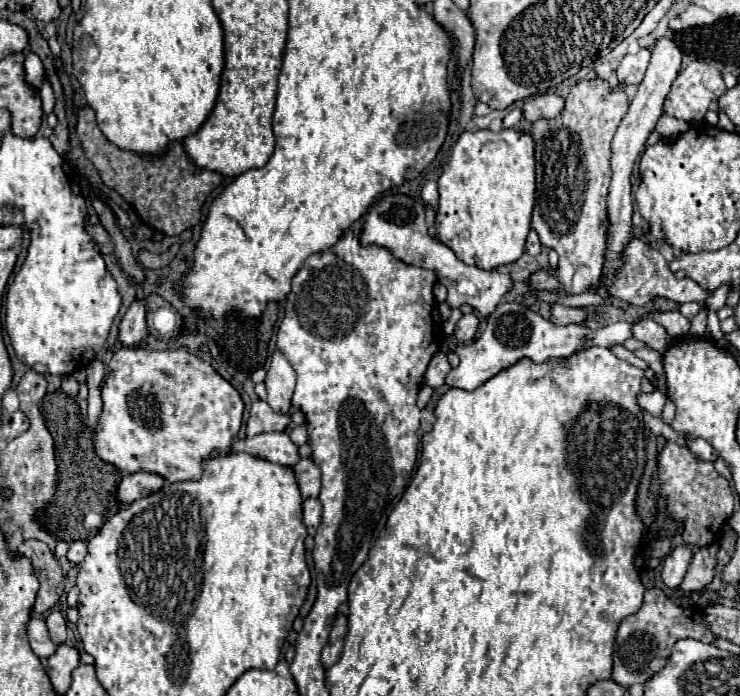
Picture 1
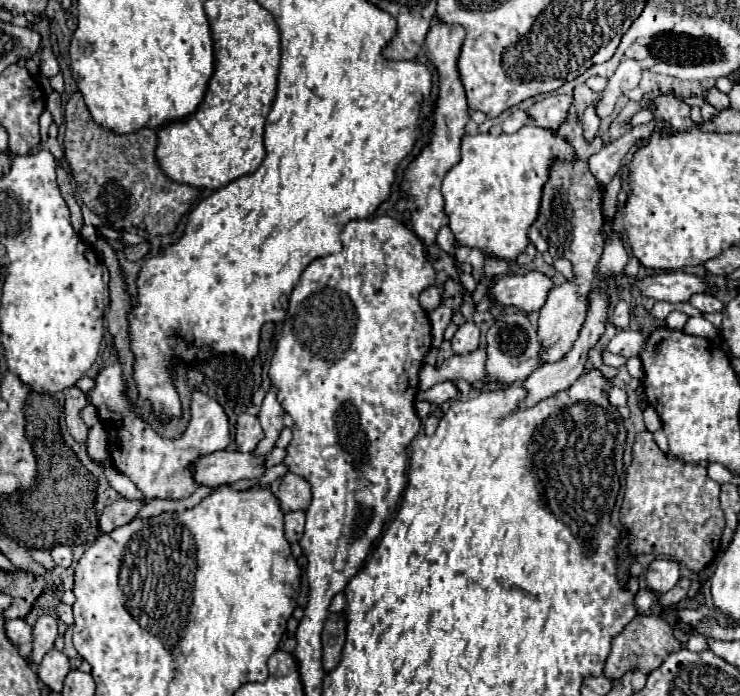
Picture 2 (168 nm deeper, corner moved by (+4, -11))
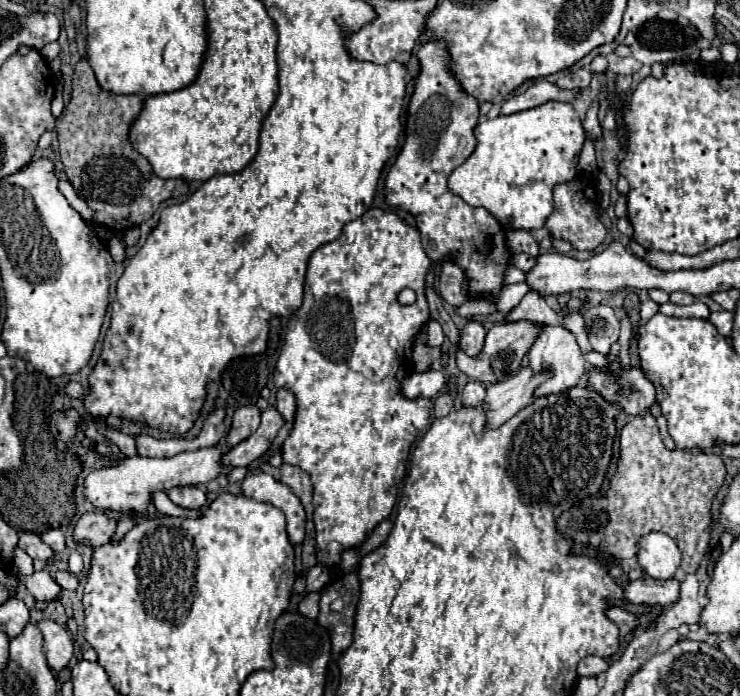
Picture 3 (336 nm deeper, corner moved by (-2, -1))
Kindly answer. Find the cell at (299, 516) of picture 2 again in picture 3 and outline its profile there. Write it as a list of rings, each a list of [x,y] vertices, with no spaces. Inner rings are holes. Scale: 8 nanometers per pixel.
[[[253,472],[247,474],[241,482],[241,494],[259,500],[259,502],[267,502],[273,504],[275,508],[279,508],[285,514],[287,520],[287,534],[289,534],[289,542],[291,544],[301,544],[303,536],[305,536],[305,510],[301,500],[279,480],[275,480],[273,476],[265,474],[265,472]]]

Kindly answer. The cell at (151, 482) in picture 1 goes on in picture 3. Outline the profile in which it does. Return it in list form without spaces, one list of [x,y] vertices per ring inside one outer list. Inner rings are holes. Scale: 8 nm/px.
[[[95,510],[95,512],[87,512],[81,514],[81,518],[77,520],[75,528],[73,528],[73,540],[77,544],[85,544],[85,546],[103,546],[111,540],[113,532],[115,532],[117,522],[113,518],[109,518],[105,512]]]

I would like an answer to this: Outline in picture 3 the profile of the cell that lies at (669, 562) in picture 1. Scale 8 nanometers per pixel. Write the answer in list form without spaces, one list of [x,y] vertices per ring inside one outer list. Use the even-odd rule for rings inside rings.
[[[651,532],[639,540],[637,562],[651,578],[667,580],[673,578],[675,570],[679,568],[681,552],[673,538],[663,532]]]

